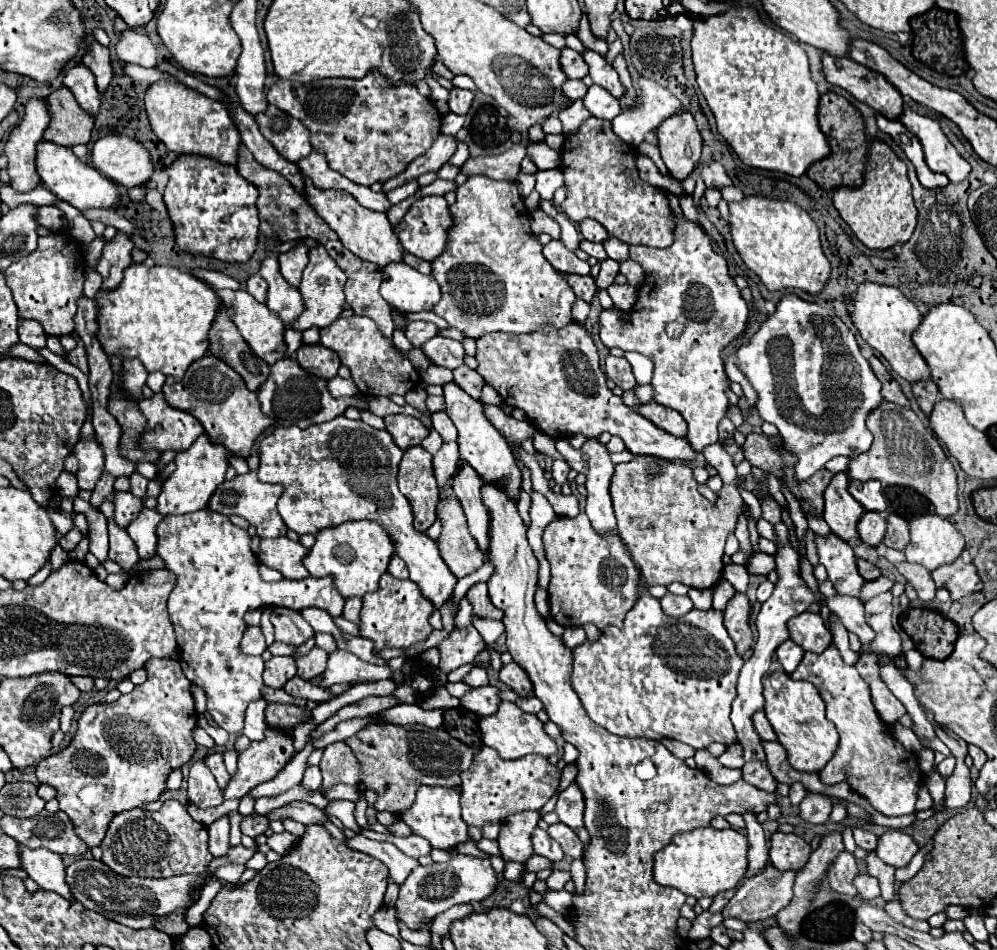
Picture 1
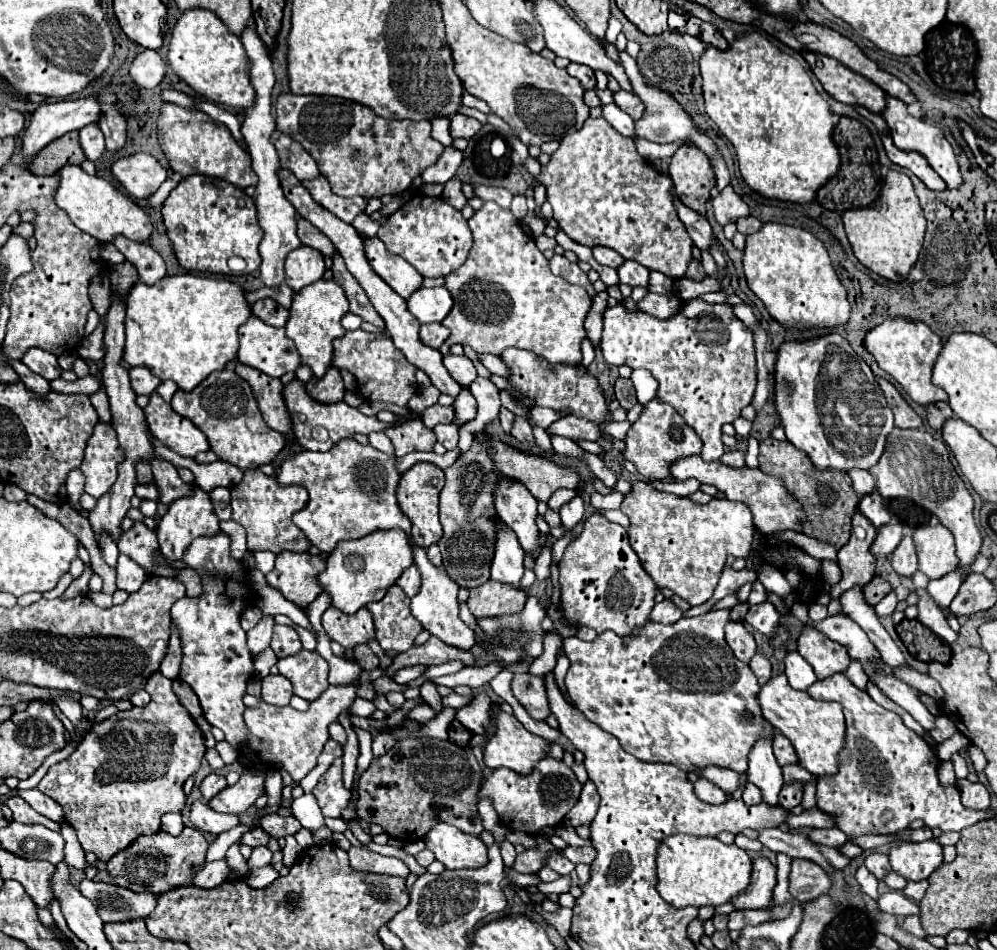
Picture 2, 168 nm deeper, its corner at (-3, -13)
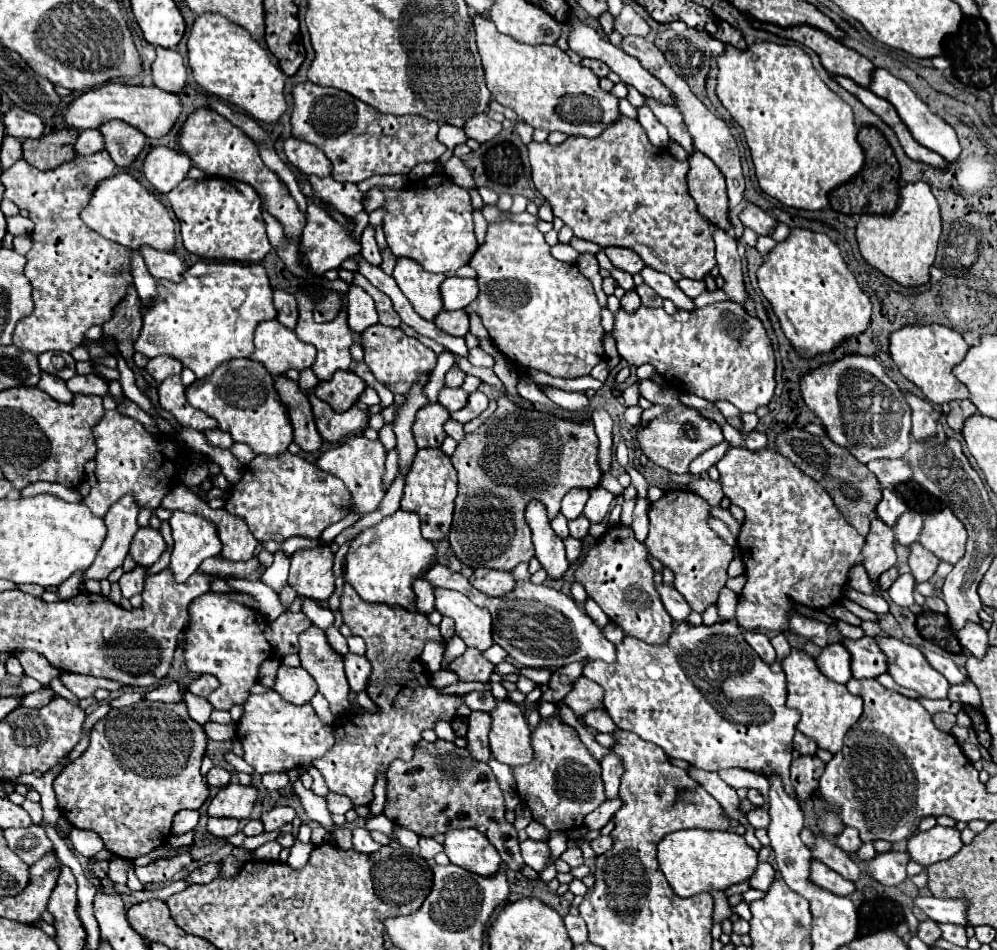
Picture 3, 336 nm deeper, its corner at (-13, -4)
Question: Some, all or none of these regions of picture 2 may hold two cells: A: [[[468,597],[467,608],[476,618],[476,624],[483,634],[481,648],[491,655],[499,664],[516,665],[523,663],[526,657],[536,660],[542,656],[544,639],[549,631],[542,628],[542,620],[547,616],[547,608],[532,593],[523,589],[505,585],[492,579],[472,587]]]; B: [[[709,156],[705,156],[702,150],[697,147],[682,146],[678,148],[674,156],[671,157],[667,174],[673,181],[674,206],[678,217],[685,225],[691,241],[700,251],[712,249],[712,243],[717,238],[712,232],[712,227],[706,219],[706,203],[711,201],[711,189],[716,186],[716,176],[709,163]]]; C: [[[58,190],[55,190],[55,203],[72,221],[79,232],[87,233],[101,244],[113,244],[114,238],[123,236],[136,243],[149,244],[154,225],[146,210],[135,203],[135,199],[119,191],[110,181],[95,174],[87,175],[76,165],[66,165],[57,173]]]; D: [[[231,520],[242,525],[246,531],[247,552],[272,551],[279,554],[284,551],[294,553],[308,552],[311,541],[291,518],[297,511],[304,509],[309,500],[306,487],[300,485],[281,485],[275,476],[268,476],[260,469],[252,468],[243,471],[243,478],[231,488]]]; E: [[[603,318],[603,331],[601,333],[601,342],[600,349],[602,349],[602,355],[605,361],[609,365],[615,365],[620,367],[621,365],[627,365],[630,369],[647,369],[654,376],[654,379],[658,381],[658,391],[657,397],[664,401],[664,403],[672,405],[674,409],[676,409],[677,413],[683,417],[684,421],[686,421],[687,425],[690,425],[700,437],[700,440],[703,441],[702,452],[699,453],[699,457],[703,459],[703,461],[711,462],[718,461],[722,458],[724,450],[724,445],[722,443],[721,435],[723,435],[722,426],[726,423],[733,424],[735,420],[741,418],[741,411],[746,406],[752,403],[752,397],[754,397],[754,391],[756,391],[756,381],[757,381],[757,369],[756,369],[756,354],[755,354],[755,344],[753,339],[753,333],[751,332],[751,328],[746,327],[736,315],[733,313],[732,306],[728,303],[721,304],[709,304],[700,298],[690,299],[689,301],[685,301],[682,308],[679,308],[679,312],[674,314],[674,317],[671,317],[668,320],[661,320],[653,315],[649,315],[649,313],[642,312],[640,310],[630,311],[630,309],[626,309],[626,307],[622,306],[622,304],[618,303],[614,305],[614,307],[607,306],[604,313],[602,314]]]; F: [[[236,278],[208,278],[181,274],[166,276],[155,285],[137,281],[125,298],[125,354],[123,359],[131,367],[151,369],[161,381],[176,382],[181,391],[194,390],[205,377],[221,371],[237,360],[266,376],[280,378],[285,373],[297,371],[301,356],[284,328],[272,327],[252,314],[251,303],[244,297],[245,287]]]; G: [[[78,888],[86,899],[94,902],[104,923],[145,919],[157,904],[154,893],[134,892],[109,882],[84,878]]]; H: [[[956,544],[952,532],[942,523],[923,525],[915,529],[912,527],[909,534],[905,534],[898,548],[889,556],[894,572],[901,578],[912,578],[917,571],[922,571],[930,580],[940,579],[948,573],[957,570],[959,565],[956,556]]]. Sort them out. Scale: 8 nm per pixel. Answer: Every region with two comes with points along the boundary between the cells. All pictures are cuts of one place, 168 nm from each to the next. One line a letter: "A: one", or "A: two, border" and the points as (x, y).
A: two, border (526, 593), (525, 602), (517, 612), (498, 616), (479, 616), (476, 618)
B: two, border (674, 196), (683, 204), (704, 216)
C: one
D: one
E: one
F: two, border (252, 314), (237, 330), (238, 348), (236, 359)
G: one
H: two, border (909, 533), (915, 547), (917, 567), (919, 569)

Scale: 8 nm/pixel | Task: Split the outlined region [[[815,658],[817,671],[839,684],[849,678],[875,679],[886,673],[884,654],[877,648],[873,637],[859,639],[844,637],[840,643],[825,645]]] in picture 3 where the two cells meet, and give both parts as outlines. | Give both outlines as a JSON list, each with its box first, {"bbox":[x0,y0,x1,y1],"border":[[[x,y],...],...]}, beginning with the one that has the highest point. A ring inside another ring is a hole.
[{"bbox":[840,635,886,679],"border":[[[868,635],[859,639],[844,637],[840,643],[849,652],[852,677],[875,679],[880,674],[886,673],[884,654],[877,648],[873,637]]]},{"bbox":[815,643,852,684],"border":[[[842,643],[825,645],[815,658],[817,671],[839,684],[845,684],[852,677],[850,672],[850,655]]]}]

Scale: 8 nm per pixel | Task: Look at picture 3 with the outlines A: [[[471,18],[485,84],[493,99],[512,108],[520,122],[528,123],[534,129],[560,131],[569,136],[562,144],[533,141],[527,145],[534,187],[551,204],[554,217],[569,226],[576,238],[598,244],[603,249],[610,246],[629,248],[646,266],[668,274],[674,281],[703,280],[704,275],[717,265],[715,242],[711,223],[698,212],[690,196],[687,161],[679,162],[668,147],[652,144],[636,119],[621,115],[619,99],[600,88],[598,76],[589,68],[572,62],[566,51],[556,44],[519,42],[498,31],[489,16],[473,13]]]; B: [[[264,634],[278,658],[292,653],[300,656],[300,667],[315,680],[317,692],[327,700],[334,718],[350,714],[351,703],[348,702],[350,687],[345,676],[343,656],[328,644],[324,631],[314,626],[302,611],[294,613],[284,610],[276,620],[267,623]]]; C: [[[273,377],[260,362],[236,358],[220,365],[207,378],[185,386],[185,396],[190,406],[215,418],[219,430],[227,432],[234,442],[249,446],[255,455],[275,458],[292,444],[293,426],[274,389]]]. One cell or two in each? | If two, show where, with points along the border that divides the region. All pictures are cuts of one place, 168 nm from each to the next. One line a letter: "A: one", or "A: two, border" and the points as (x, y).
A: two, border (620, 114), (614, 122), (594, 137), (569, 137)
B: two, border (313, 625), (310, 625), (298, 636), (298, 652)
C: one

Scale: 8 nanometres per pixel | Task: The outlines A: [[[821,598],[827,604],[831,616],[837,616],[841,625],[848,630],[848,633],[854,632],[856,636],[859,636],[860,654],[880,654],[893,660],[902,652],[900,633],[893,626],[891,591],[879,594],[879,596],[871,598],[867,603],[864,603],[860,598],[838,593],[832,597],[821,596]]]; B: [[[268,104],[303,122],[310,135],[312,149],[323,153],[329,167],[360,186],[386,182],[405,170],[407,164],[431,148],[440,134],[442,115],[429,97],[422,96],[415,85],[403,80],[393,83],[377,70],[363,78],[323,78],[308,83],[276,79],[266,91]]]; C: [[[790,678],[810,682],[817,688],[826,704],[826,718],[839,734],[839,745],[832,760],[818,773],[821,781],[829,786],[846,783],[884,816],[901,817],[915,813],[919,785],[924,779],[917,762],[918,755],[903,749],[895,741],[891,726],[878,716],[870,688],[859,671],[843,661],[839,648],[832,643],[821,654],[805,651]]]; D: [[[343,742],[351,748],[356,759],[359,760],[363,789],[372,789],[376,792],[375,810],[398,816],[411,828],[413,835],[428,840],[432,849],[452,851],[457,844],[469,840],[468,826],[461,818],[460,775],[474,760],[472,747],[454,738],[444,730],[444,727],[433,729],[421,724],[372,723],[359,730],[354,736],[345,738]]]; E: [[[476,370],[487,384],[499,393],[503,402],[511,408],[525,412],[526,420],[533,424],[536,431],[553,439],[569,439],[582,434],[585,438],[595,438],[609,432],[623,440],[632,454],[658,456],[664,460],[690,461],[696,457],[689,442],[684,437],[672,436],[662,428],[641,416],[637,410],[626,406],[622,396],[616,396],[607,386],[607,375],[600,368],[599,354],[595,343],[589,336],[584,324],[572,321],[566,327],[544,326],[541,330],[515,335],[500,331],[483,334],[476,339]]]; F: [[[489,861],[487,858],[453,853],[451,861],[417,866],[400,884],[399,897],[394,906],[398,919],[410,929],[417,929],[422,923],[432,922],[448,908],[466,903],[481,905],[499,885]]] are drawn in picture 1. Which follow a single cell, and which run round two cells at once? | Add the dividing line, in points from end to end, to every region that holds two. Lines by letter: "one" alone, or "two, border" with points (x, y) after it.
A: two, border (865, 603), (865, 621), (874, 633), (874, 636), (868, 642), (861, 645)
B: one
C: one
D: two, border (459, 787), (422, 784), (415, 792), (411, 805), (397, 815)
E: one
F: one

